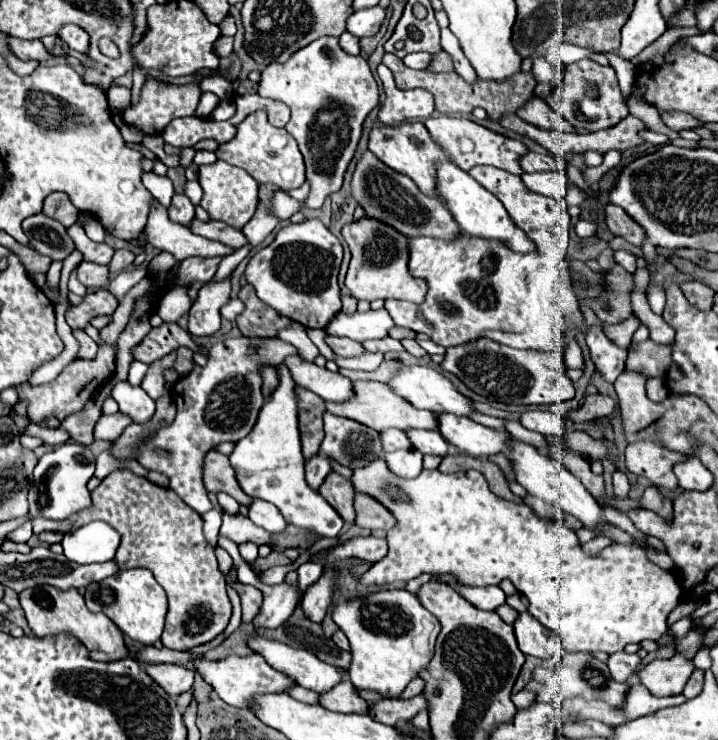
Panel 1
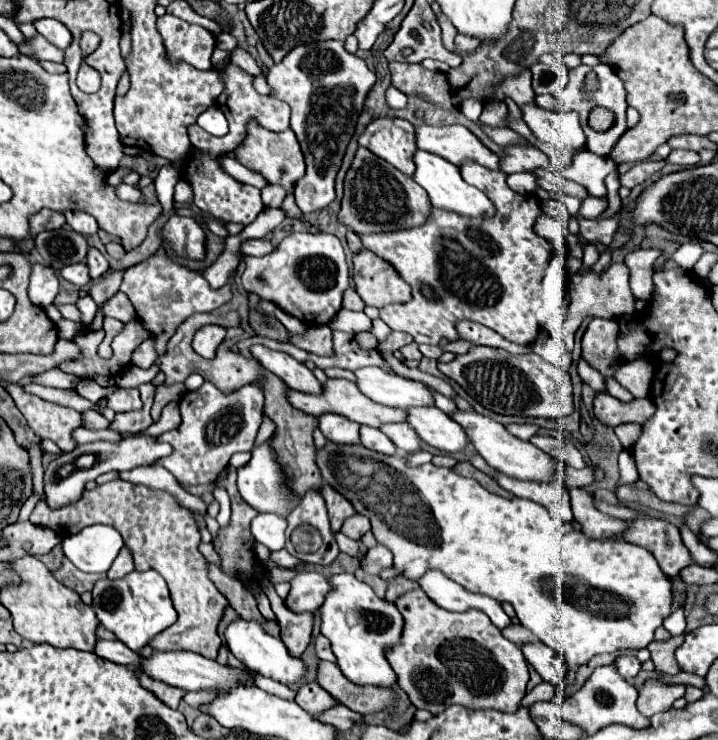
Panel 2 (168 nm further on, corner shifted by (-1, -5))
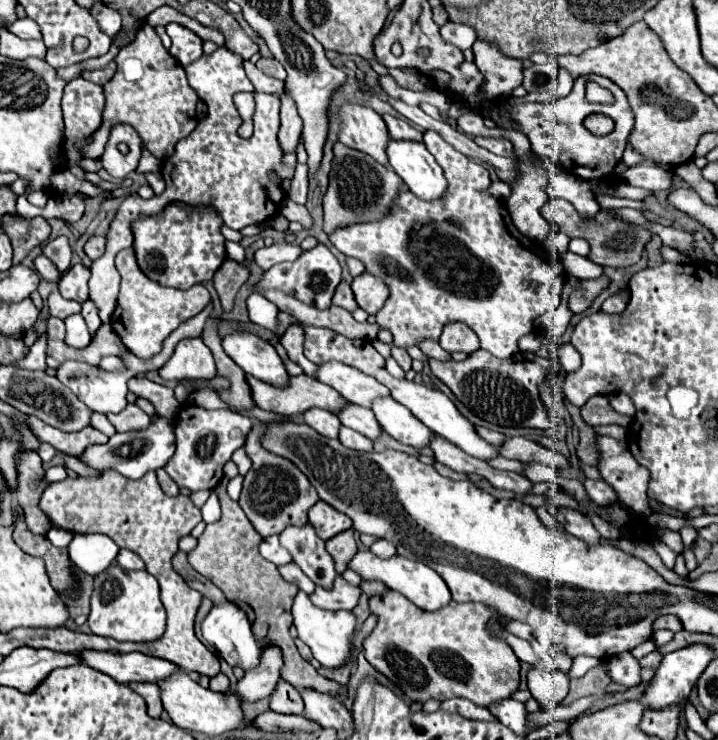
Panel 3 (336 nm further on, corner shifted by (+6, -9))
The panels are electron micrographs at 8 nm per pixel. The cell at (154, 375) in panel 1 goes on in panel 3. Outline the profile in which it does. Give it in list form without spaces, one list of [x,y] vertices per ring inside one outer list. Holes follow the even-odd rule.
[[[128,403],[128,407],[116,415],[108,415],[108,421],[116,427],[116,431],[140,431],[144,427],[148,427],[150,417],[136,405],[136,403]]]

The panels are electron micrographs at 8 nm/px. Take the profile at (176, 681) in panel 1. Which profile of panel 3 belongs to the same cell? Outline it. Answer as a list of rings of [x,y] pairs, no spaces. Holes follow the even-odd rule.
[[[130,683],[128,687],[144,697],[150,717],[160,717],[164,707],[162,707],[162,699],[160,699],[160,687],[156,683]]]

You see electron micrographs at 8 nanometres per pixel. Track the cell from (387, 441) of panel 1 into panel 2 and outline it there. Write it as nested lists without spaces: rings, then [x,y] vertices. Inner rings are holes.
[[[363,425],[359,429],[359,439],[361,439],[361,445],[365,445],[371,451],[379,451],[379,453],[385,453],[385,455],[395,455],[397,453],[397,447],[379,429]]]

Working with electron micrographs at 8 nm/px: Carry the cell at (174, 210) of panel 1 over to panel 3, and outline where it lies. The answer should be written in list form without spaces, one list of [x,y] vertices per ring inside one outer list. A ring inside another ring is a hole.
[[[168,205],[154,217],[138,219],[134,229],[134,249],[138,257],[140,269],[154,281],[166,287],[188,289],[196,283],[212,279],[218,267],[226,259],[224,237],[220,233],[222,219],[212,207],[190,207],[180,209],[176,205]]]

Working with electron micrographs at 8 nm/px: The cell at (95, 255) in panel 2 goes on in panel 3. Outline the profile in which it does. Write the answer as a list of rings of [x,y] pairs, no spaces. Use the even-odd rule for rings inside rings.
[[[78,263],[66,271],[58,287],[66,299],[76,299],[82,303],[88,299],[88,281],[90,281],[90,269],[84,263]]]

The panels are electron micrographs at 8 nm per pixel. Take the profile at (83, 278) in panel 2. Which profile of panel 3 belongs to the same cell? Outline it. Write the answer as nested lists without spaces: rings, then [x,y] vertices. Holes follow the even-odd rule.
[[[40,255],[40,257],[34,259],[34,265],[36,265],[36,271],[38,271],[44,279],[48,279],[48,281],[52,281],[52,283],[60,283],[62,273],[56,271],[56,265],[54,265],[50,259],[46,259],[44,255]]]

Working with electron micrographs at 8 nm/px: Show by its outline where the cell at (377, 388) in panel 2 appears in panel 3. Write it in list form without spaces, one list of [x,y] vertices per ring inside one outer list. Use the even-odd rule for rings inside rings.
[[[322,363],[318,367],[316,379],[322,383],[334,387],[342,397],[346,397],[352,403],[360,403],[362,407],[372,407],[372,399],[390,397],[388,389],[372,379],[370,375],[364,375],[362,371],[348,367],[344,363]]]

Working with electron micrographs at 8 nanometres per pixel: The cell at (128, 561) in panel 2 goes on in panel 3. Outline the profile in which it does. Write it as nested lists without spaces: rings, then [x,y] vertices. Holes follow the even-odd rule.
[[[120,549],[118,557],[116,557],[116,565],[122,567],[124,571],[132,571],[132,569],[144,569],[144,563],[138,555],[134,555],[128,549]]]

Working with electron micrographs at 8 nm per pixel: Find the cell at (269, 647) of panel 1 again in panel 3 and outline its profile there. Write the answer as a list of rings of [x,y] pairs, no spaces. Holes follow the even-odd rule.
[[[234,603],[214,605],[212,611],[208,613],[208,617],[202,623],[202,635],[210,643],[210,647],[214,647],[214,651],[230,667],[242,667],[244,671],[252,671],[252,669],[256,669],[260,665],[260,657],[264,653],[264,647],[252,635],[252,625],[248,623],[246,613],[240,607],[236,607]]]

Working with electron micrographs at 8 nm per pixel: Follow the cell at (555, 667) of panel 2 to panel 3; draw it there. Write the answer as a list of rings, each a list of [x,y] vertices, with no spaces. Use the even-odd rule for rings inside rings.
[[[530,667],[528,689],[544,709],[556,709],[568,693],[568,677],[566,673]]]

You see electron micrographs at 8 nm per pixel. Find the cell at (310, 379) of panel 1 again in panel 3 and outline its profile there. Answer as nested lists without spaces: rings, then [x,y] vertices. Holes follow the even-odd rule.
[[[232,331],[222,339],[222,347],[248,375],[272,383],[274,387],[284,387],[284,383],[288,383],[290,375],[280,355],[264,339],[252,333]]]

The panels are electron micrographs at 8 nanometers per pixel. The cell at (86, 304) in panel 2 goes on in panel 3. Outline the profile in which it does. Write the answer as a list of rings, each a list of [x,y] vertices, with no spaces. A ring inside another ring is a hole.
[[[80,313],[68,315],[64,319],[64,323],[66,323],[66,339],[68,339],[66,343],[68,345],[72,343],[74,347],[84,347],[86,343],[90,343],[92,335],[90,335],[88,325],[86,325],[86,321],[84,321],[84,317]]]

